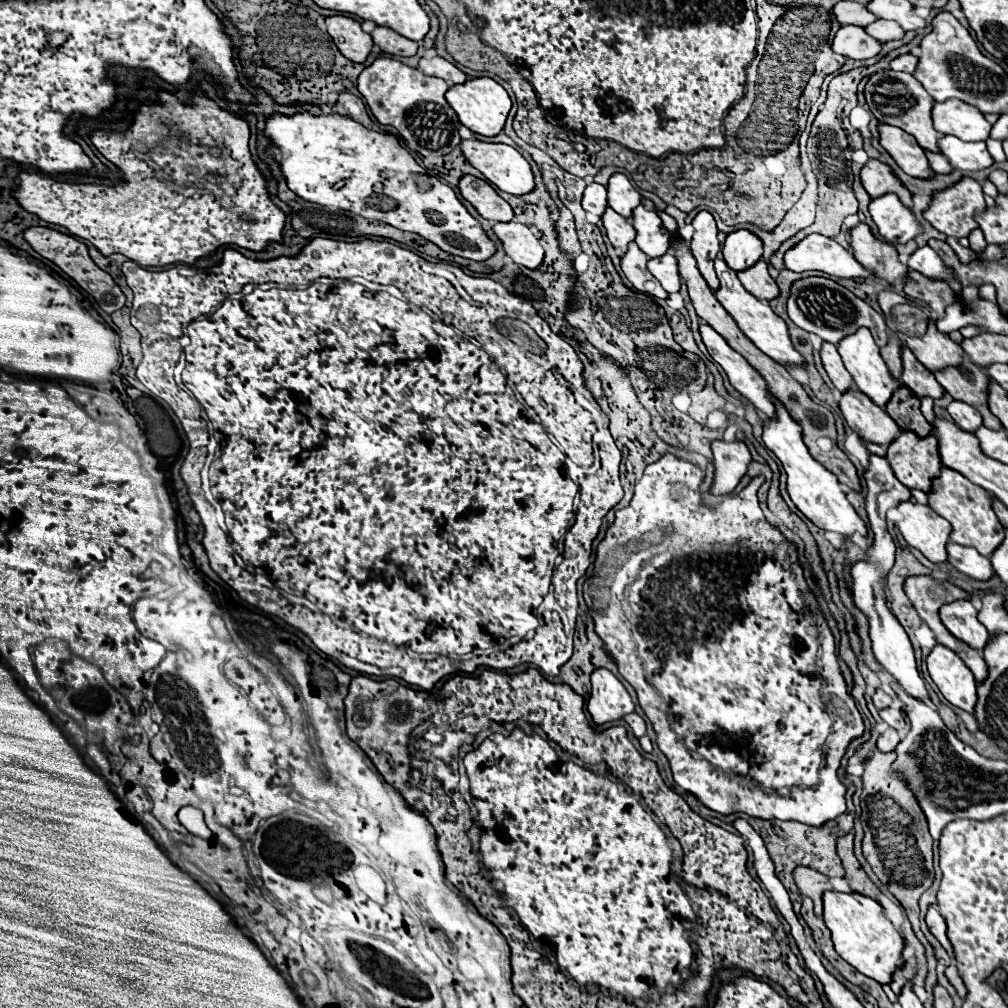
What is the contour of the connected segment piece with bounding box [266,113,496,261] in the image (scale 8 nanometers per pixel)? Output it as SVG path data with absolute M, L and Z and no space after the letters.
M296 113L294 117L272 115L266 121L266 133L272 139L270 155L282 163L280 167L288 187L302 199L324 205L332 211L356 213L388 223L402 231L418 233L426 241L438 245L442 251L450 255L460 255L470 261L486 261L496 253L494 241L484 233L482 225L458 201L452 187L436 177L430 177L426 169L422 169L414 161L414 157L398 143L394 135L376 133L352 121L350 117L342 117L338 113L330 113L324 117L312 117L308 113Z

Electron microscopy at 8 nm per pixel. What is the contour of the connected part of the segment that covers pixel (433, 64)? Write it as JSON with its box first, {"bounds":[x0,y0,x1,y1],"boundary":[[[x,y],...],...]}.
{"bounds":[420,57,466,85],"boundary":[[[422,57],[420,59],[420,71],[424,75],[432,75],[432,77],[440,77],[444,79],[448,85],[458,85],[458,83],[464,83],[466,81],[466,75],[450,61],[446,61],[444,57]]]}

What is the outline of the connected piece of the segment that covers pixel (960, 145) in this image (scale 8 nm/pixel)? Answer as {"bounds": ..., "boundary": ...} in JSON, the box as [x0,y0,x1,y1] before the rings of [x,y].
{"bounds":[940,137,994,171],"boundary":[[[944,137],[940,139],[940,149],[950,159],[954,169],[980,171],[980,169],[988,169],[994,165],[994,159],[990,157],[984,141],[966,143],[956,137]]]}

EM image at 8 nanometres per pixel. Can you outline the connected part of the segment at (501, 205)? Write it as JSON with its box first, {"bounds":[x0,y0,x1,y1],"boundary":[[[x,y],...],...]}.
{"bounds":[458,175,514,223],"boundary":[[[464,175],[460,179],[460,185],[458,185],[462,197],[474,205],[474,209],[488,221],[494,221],[494,223],[506,223],[506,221],[512,221],[514,219],[514,213],[512,213],[512,207],[492,189],[490,183],[478,179],[478,177],[472,177],[472,175]]]}

